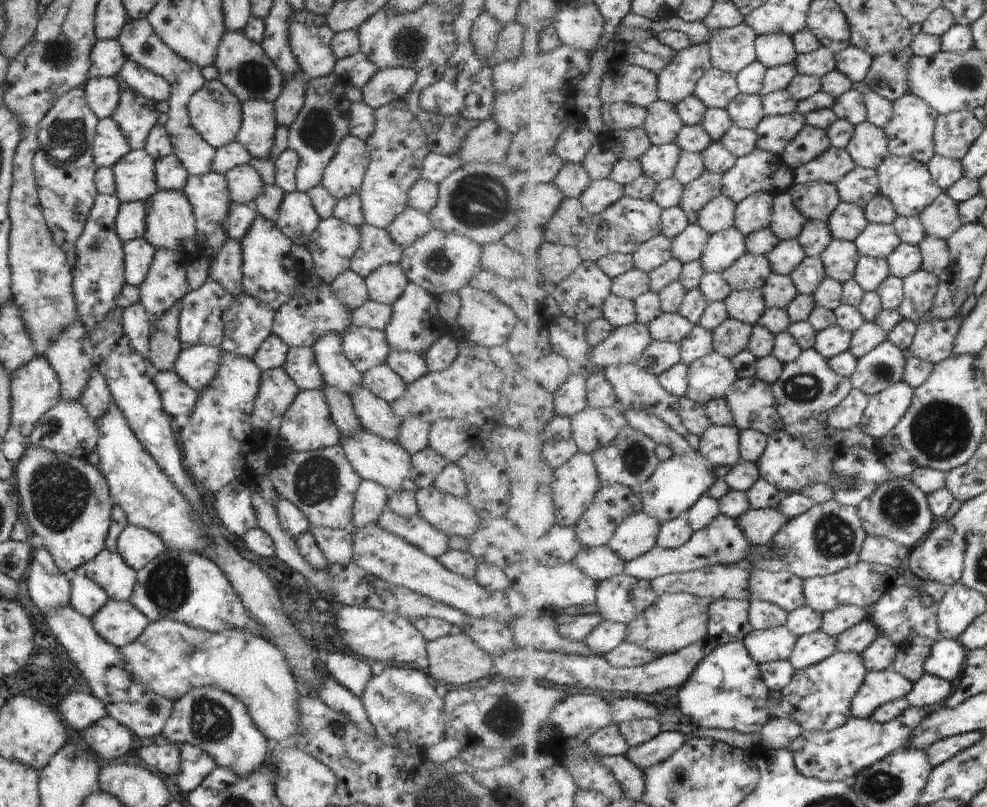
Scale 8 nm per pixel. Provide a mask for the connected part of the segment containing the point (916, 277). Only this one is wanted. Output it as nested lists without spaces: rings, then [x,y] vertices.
[[[922,268],[905,278],[905,299],[900,305],[903,318],[920,324],[928,318],[940,290],[941,276]]]

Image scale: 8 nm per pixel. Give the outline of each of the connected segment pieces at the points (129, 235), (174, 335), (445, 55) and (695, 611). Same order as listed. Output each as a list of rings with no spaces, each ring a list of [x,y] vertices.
[[[122,203],[115,220],[115,231],[123,243],[143,238],[147,231],[146,211],[143,203]]]
[[[180,302],[165,312],[158,320],[156,335],[149,340],[150,361],[158,371],[172,371],[179,352],[184,346],[179,339]]]
[[[428,2],[407,13],[397,13],[382,7],[356,30],[360,52],[379,69],[406,67],[420,72],[430,65],[445,67],[458,44],[452,23],[450,11]]]
[[[692,593],[662,595],[644,614],[628,625],[628,642],[655,651],[658,657],[669,655],[692,646],[709,635],[711,606],[716,600]]]

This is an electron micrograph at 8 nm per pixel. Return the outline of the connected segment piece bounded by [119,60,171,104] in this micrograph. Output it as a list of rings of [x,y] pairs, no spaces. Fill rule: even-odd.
[[[126,60],[119,70],[119,75],[132,90],[136,90],[155,104],[171,97],[169,82],[164,77],[152,73],[149,68],[134,61]]]

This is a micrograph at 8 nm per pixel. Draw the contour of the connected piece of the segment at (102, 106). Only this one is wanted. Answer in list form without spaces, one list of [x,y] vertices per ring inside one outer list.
[[[114,77],[86,80],[85,99],[88,108],[100,119],[110,118],[119,101],[120,87]]]

